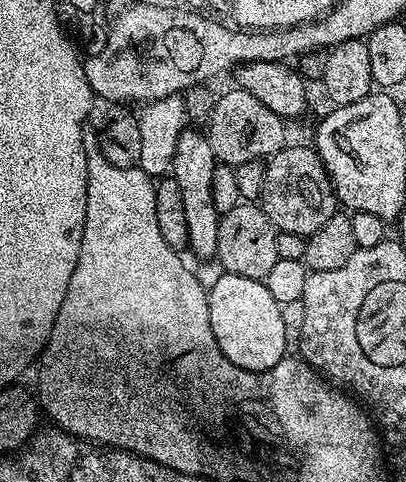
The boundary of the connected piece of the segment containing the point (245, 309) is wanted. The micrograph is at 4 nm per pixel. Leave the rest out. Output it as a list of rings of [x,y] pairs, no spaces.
[[[222,272],[221,278],[212,286],[208,286],[209,314],[211,315],[211,331],[215,331],[215,339],[235,363],[235,367],[262,373],[275,363],[286,357],[285,342],[287,336],[283,327],[281,304],[267,291],[264,280],[247,279],[243,275]]]

